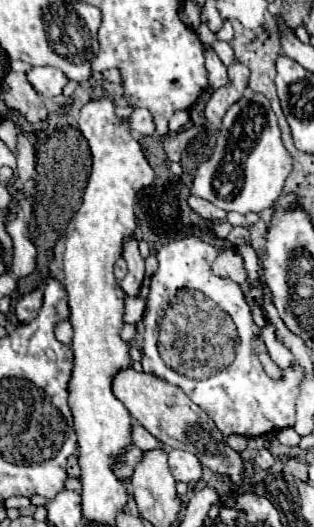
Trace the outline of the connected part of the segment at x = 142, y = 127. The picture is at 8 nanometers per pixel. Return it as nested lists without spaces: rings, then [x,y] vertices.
[[[135,109],[129,119],[127,125],[131,131],[139,133],[139,135],[155,135],[155,125],[151,119],[151,113],[147,109]]]

